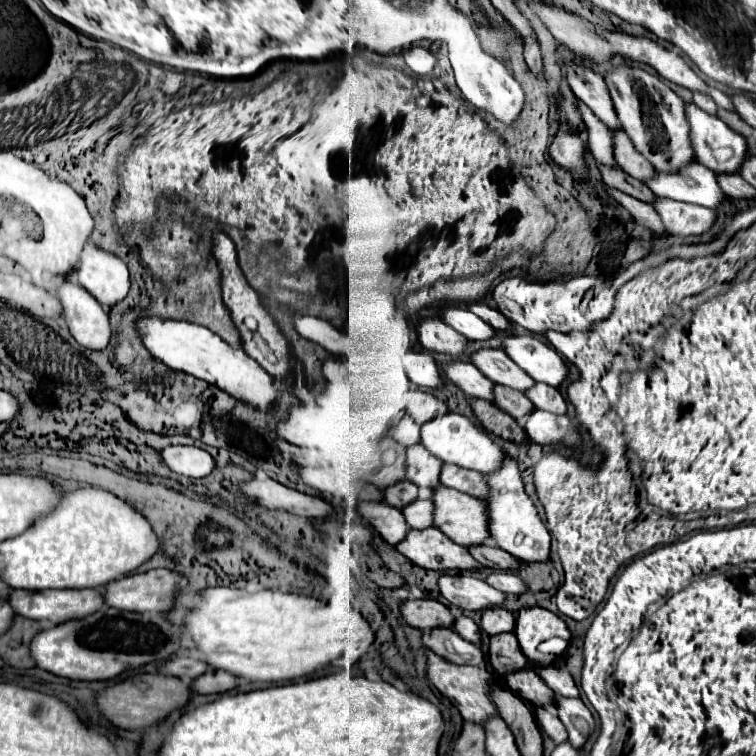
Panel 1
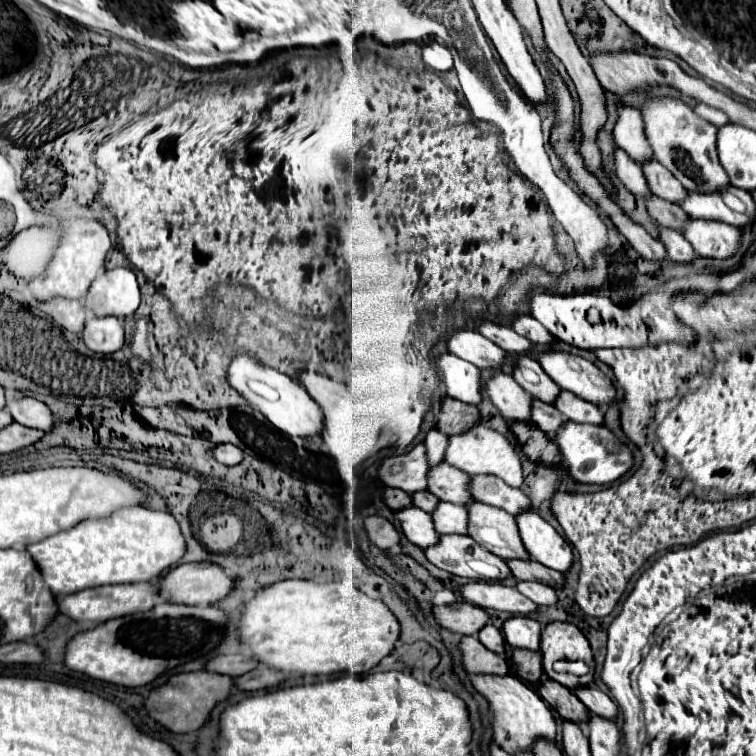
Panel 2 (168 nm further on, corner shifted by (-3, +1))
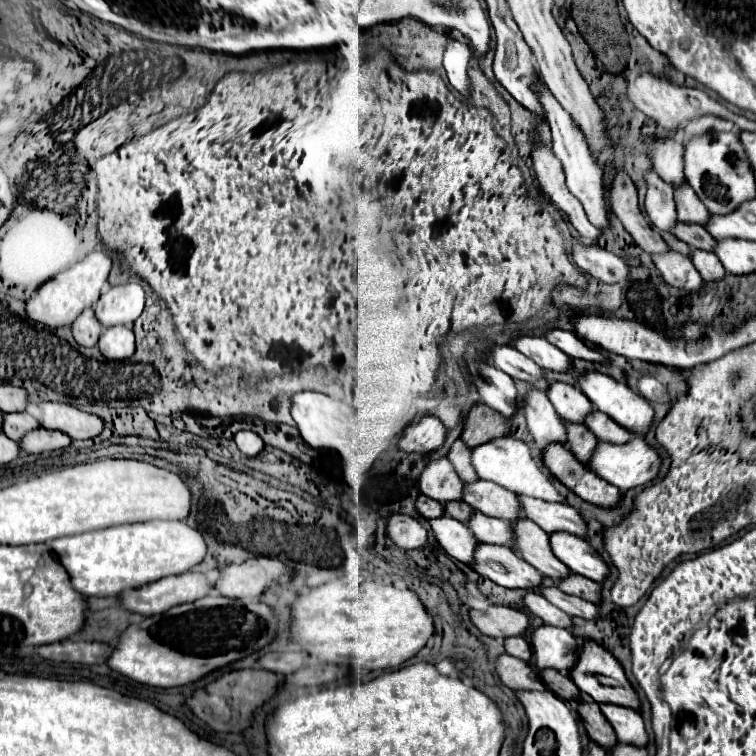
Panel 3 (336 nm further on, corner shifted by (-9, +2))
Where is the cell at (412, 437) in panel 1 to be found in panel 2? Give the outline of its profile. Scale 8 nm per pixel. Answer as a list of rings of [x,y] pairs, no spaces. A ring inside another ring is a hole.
[[[430,429],[426,439],[424,439],[424,445],[428,449],[428,459],[434,463],[434,465],[440,465],[444,461],[444,451],[446,451],[446,441],[450,437],[440,433],[438,429]]]

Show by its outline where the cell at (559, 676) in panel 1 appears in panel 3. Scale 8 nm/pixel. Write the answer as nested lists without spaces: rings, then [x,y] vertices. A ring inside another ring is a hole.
[[[600,704],[600,710],[606,716],[606,720],[612,724],[620,742],[646,746],[648,734],[636,710],[626,708],[626,706],[616,706],[616,704]]]

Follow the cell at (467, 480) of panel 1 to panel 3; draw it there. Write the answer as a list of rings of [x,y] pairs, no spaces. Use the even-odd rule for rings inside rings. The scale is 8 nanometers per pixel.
[[[518,496],[520,510],[526,518],[536,522],[542,530],[550,532],[570,532],[586,538],[586,524],[582,516],[568,504],[544,502],[530,496]]]

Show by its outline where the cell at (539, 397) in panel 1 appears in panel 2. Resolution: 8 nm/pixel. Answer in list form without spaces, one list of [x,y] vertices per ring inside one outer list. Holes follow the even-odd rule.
[[[562,391],[554,405],[562,411],[562,415],[568,421],[588,423],[588,425],[598,425],[598,427],[604,425],[604,415],[600,413],[600,409],[596,405],[592,405],[592,403],[586,403],[584,399],[576,397],[570,391]]]

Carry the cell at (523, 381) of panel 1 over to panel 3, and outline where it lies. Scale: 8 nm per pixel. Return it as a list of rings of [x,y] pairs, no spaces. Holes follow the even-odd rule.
[[[552,382],[546,388],[546,396],[556,412],[568,422],[584,422],[584,416],[594,410],[592,402],[580,390],[564,382]]]

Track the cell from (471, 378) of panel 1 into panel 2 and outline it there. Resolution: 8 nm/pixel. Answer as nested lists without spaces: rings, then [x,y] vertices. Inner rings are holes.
[[[498,373],[486,385],[488,399],[500,409],[506,421],[524,421],[530,423],[530,401],[534,397],[526,393],[512,375]]]

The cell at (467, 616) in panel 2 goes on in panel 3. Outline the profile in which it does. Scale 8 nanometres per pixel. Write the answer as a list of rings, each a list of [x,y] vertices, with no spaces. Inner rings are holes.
[[[492,604],[488,610],[470,610],[472,624],[490,638],[520,636],[528,630],[528,616],[516,608]]]

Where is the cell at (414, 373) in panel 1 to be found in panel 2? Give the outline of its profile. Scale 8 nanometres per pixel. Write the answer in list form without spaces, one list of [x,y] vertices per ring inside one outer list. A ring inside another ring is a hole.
[[[452,353],[440,355],[438,365],[442,371],[442,381],[448,397],[470,405],[478,405],[482,401],[482,381],[480,381],[482,371],[476,365]]]

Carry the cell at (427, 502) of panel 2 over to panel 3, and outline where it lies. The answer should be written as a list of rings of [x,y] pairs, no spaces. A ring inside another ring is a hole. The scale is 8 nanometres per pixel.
[[[450,500],[450,502],[444,502],[444,512],[450,518],[466,522],[470,518],[470,514],[472,514],[472,508],[468,504],[460,502],[460,500]]]

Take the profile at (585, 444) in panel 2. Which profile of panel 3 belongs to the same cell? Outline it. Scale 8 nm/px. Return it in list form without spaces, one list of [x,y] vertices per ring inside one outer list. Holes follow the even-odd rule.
[[[634,436],[632,440],[628,440],[626,444],[610,444],[610,442],[598,442],[598,446],[594,448],[588,464],[586,464],[596,476],[600,476],[602,480],[610,482],[612,486],[620,488],[620,490],[628,490],[628,488],[636,488],[642,486],[646,482],[650,482],[652,478],[656,478],[658,468],[660,468],[660,456],[656,454],[654,448],[650,448],[642,436]]]

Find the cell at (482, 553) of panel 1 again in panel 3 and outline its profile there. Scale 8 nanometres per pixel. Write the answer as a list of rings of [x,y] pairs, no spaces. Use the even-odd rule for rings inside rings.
[[[572,572],[570,576],[558,578],[554,582],[566,594],[574,594],[574,596],[578,596],[582,600],[588,600],[588,602],[594,602],[594,604],[600,600],[600,584],[588,580],[588,578],[580,576],[580,574]]]

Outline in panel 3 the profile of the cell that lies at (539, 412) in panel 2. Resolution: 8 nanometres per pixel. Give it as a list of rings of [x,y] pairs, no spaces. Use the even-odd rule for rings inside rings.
[[[564,422],[566,428],[566,444],[574,452],[574,456],[586,464],[588,462],[588,452],[596,448],[596,436],[584,426],[584,424],[574,424],[574,422]]]

